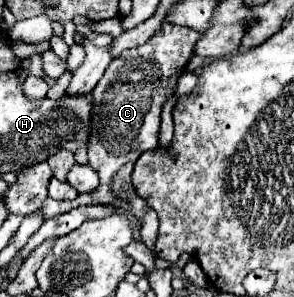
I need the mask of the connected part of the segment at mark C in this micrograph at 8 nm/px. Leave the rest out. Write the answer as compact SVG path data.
M166 23L154 39L144 43L142 47L134 47L128 51L122 51L120 57L110 63L104 77L94 87L94 111L92 111L92 131L88 139L88 165L98 171L100 185L90 195L80 195L74 201L56 201L46 199L38 211L42 211L44 219L54 219L62 213L68 213L70 209L76 209L80 205L90 203L114 203L118 209L124 209L132 215L136 215L142 221L142 241L154 249L154 241L158 235L158 215L148 203L138 197L132 185L132 169L136 159L144 151L154 151L158 147L158 133L160 133L160 109L166 103L166 99L174 93L174 85L178 81L178 75L184 73L186 63L190 61L196 41L202 37L202 33Z

